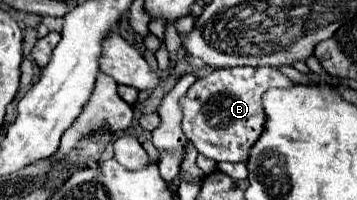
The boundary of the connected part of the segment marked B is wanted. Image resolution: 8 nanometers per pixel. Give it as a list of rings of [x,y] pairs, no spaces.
[[[228,67],[228,69],[220,69],[220,71],[212,71],[208,77],[198,79],[188,93],[180,99],[180,107],[184,111],[184,119],[182,119],[182,129],[186,133],[186,137],[192,141],[192,145],[198,149],[198,153],[214,159],[216,163],[220,161],[246,161],[248,159],[248,151],[250,147],[256,143],[256,139],[260,137],[262,129],[264,129],[264,109],[262,109],[262,95],[270,89],[270,87],[290,87],[294,85],[286,75],[282,75],[278,69],[274,67]]]

